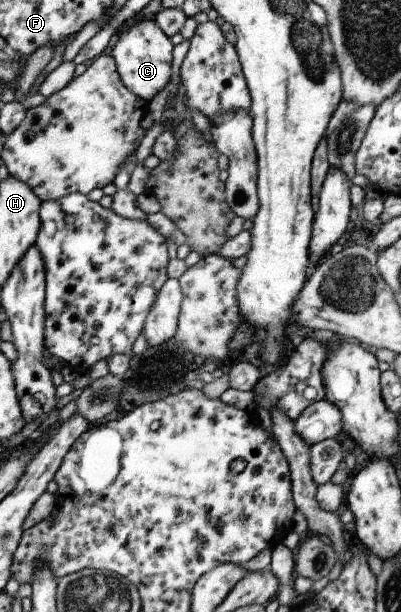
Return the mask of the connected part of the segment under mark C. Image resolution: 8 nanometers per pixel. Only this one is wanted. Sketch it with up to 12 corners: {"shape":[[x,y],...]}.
{"shape":[[156,20],[118,35],[111,56],[149,101],[172,76],[174,44]]}

